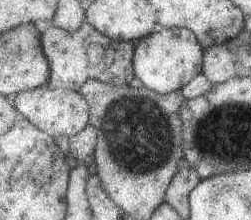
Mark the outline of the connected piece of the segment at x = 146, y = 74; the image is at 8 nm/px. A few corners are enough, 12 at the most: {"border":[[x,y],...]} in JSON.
{"border":[[162,27],[138,41],[143,86],[169,94],[203,73],[191,29]]}

